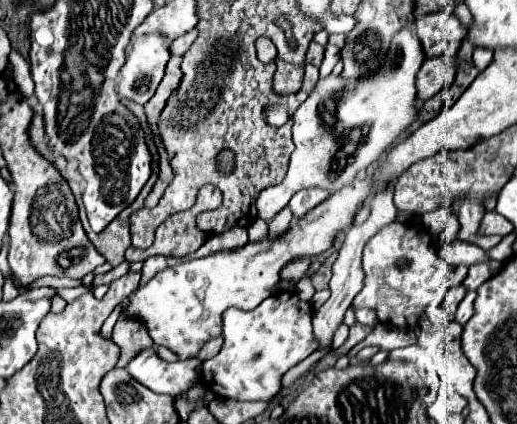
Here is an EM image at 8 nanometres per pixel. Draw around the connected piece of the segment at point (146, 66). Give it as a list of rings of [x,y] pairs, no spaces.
[[[156,34],[140,36],[120,70],[120,98],[128,98],[136,104],[146,104],[154,96],[164,76],[168,58],[168,40]]]

